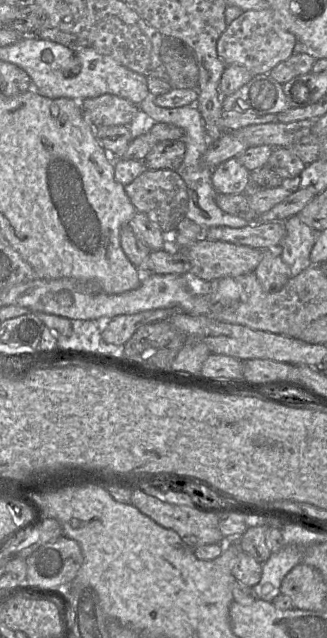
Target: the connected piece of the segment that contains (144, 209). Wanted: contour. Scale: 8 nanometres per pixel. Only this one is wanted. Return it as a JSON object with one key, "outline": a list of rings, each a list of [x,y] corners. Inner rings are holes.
{"outline":[[[147,168],[124,188],[136,211],[147,215],[148,219],[166,236],[171,236],[185,220],[189,193],[187,185],[176,171],[168,169],[150,170]]]}

